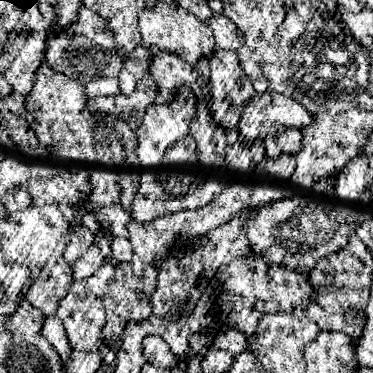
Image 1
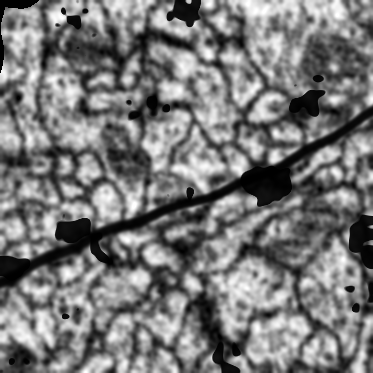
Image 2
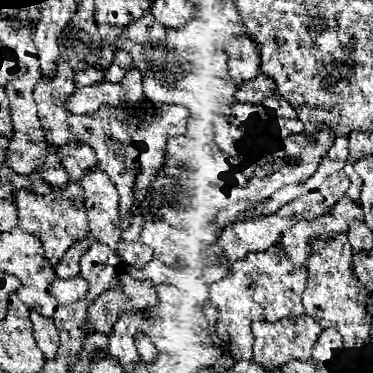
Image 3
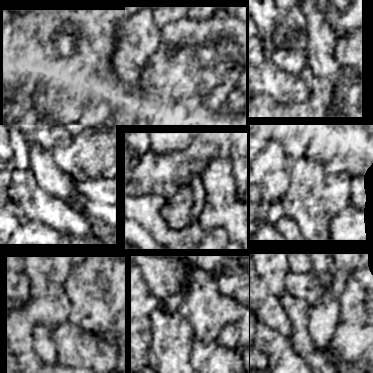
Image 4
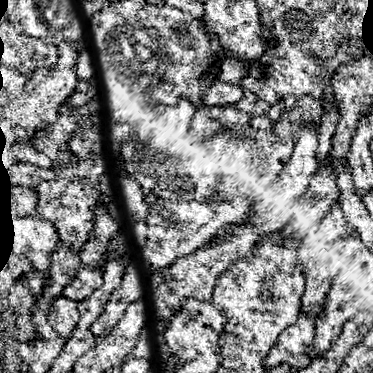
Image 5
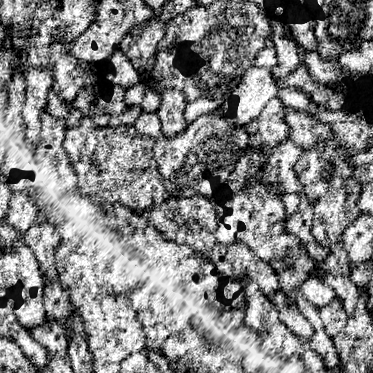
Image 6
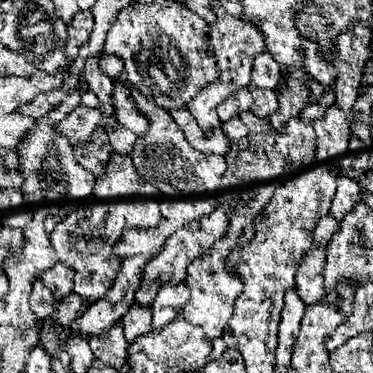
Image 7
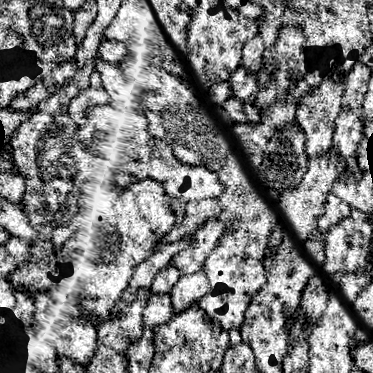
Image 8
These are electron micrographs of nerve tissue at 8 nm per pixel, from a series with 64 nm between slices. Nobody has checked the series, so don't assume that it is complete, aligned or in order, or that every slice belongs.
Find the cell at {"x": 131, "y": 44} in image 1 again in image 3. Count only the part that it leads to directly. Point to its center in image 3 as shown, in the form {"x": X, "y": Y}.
{"x": 122, "y": 3}

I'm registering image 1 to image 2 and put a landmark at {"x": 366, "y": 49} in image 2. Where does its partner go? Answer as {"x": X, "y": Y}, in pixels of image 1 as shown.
{"x": 356, "y": 47}

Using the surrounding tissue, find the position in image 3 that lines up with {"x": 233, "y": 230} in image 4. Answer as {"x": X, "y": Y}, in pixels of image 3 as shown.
{"x": 130, "y": 229}

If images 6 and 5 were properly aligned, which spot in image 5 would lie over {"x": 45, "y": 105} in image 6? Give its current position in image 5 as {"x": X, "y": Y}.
{"x": 316, "y": 99}

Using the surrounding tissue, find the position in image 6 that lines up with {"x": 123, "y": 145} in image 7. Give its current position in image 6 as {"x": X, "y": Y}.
{"x": 257, "y": 133}

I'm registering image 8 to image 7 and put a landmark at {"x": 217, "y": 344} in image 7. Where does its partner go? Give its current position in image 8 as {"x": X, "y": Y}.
{"x": 229, "y": 340}

